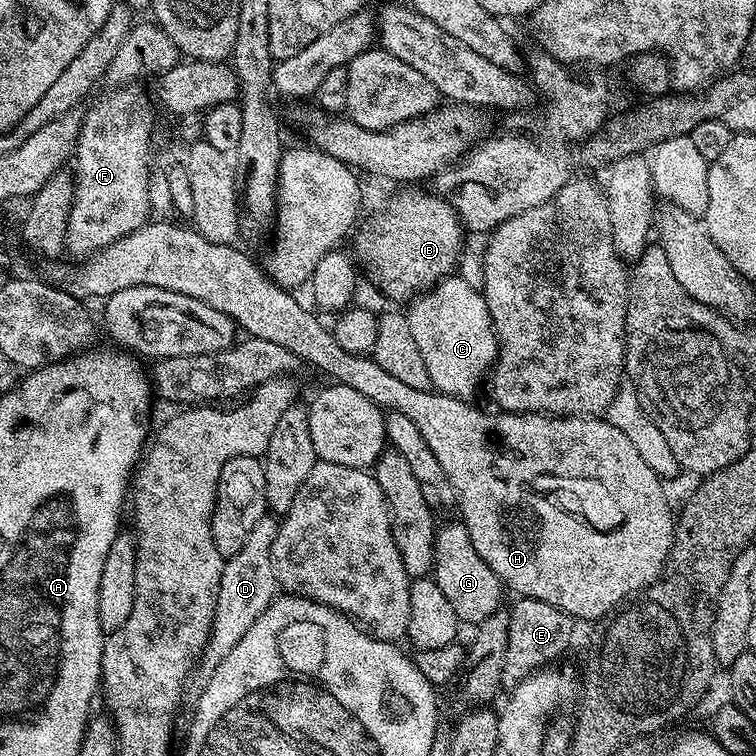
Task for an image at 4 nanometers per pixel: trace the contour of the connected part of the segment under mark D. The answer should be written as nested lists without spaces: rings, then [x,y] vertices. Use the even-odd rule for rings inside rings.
[[[266,514],[250,530],[250,538],[246,538],[246,546],[238,550],[238,554],[227,557],[222,570],[222,582],[218,586],[218,598],[214,606],[214,622],[212,623],[212,633],[206,642],[203,652],[200,654],[200,663],[194,672],[194,680],[200,686],[208,683],[208,679],[214,674],[214,670],[242,642],[242,634],[258,622],[258,618],[267,610],[272,601],[277,599],[278,585],[274,566],[272,565],[272,547],[276,537],[278,520],[275,515]]]

